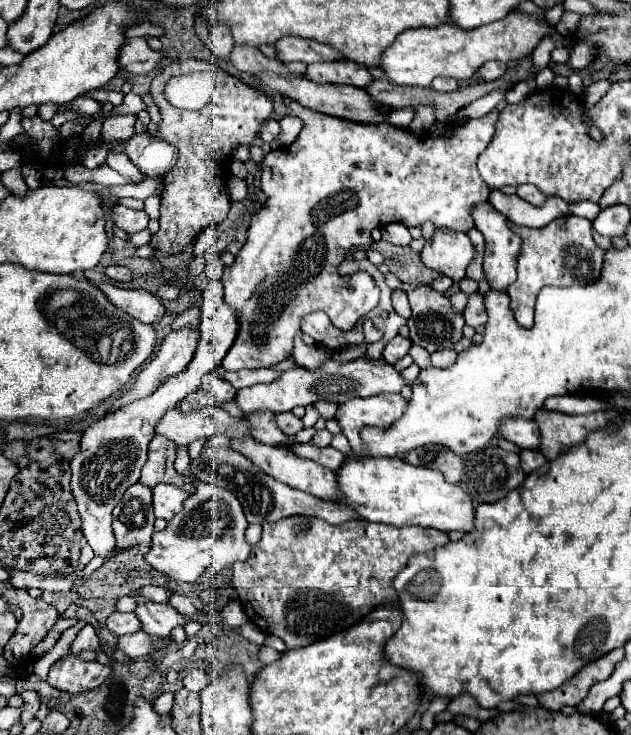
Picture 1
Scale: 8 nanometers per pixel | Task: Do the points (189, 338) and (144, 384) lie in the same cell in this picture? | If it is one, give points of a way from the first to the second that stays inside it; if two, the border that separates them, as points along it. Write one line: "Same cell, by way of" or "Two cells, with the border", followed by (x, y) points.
Same cell, by way of (149, 375)

